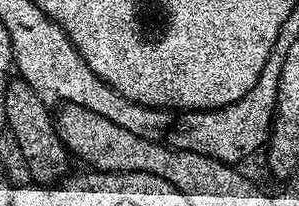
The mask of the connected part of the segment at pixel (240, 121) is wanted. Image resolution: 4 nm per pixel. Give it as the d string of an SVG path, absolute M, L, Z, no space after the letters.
M269 103L269 111L265 107L221 107L217 111L196 111L180 114L173 123L167 136L168 146L175 151L199 153L230 165L240 164L260 146L266 144L277 103Z

